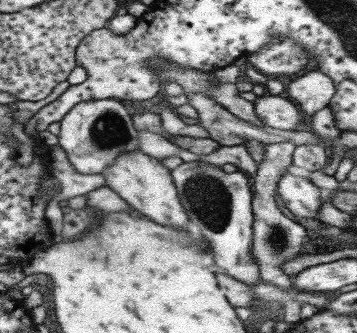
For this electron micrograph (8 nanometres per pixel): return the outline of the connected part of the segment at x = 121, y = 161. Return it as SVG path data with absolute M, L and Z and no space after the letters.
M138 150L119 154L117 160L101 172L105 178L105 186L113 189L130 206L142 216L169 228L189 230L189 217L180 202L180 198L171 176L171 172L163 165L161 159Z

